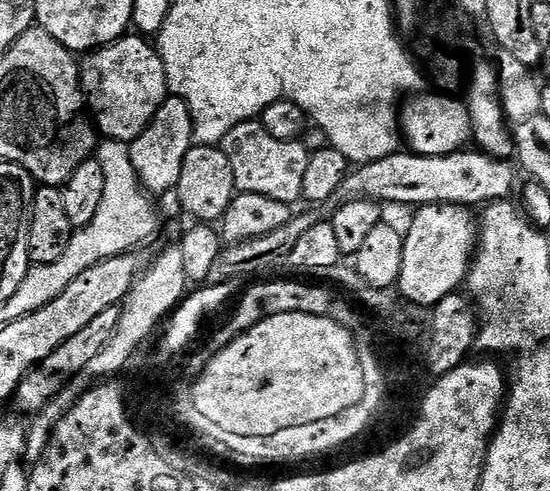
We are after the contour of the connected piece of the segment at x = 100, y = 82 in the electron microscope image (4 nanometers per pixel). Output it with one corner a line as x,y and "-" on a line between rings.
125,36
109,46
102,46
87,55
88,58
80,66
80,84
84,91
87,109
92,110
91,117
94,126
105,139
114,142
131,143
154,120
158,108
165,98
169,97
168,77
164,71
164,65
160,59
159,49
140,38

